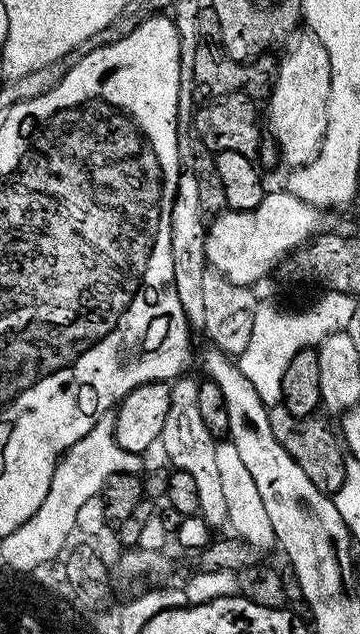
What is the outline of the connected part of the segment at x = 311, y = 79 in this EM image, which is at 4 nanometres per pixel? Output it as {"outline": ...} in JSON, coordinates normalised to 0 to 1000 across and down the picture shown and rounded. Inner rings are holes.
{"outline":[[[861,52],[847,54],[839,57],[831,54],[803,66],[792,79],[797,84],[783,99],[778,96],[769,104],[767,123],[758,126],[753,148],[744,155],[744,164],[750,164],[744,188],[764,216],[758,221],[769,229],[781,252],[786,248],[808,265],[853,259],[889,237],[908,197],[911,150],[919,148],[919,101],[911,84],[881,58]]]}

